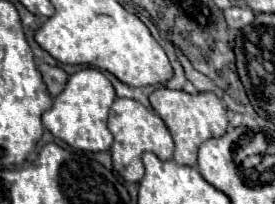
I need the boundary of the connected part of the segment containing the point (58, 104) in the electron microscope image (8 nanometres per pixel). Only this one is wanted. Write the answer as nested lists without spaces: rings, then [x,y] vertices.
[[[84,68],[68,78],[66,88],[54,98],[50,110],[42,114],[42,124],[62,142],[74,150],[82,152],[104,152],[112,146],[112,134],[106,126],[108,110],[114,102],[114,86],[110,80],[96,68]]]

